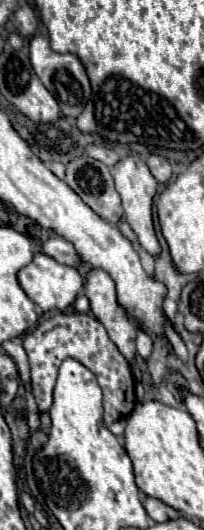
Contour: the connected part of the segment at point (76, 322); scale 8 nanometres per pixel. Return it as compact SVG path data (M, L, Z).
M58 313L38 325L32 333L24 337L24 349L30 359L32 371L32 393L38 403L40 413L48 413L52 407L52 391L58 377L58 367L64 359L76 359L86 365L98 379L98 385L104 393L104 425L110 427L118 419L126 419L134 405L134 377L128 361L108 339L104 325L90 313Z

